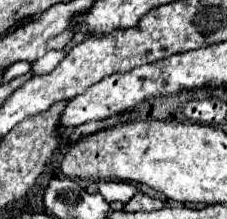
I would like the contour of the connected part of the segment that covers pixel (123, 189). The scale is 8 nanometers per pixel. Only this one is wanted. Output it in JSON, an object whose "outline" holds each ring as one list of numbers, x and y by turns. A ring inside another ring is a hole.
{"outline":[[99,181,99,183,92,183,87,191,89,193,96,193,99,191,103,195,105,201,121,201,127,203,131,201,137,193,141,193,141,189,133,183,125,183,125,181]]}

